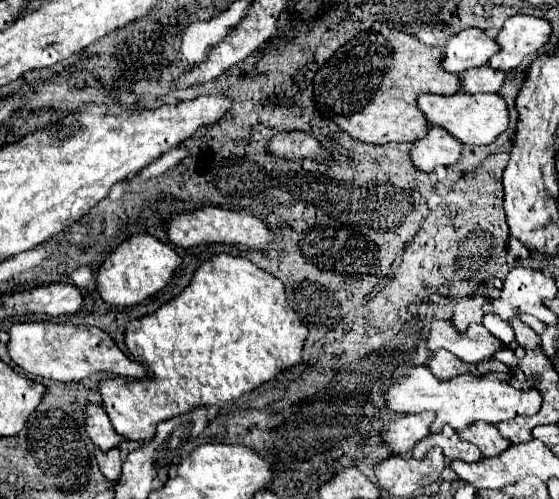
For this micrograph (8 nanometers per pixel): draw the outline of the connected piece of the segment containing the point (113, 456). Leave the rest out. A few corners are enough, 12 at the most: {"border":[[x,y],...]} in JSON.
{"border":[[120,450],[100,452],[96,460],[100,472],[116,482],[122,472]]}

